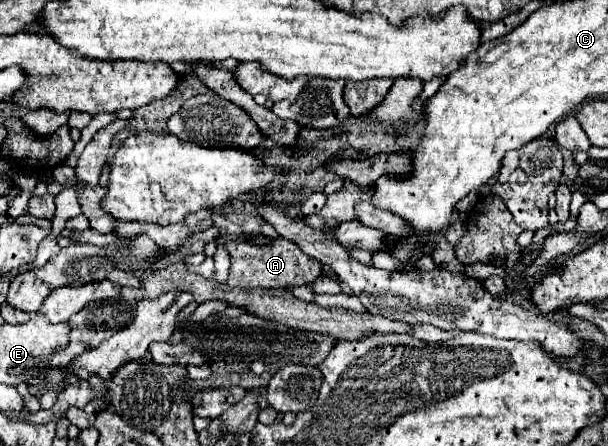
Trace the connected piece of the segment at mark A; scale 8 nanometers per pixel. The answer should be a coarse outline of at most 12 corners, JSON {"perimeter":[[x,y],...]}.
{"perimeter":[[292,239],[226,241],[228,287],[282,289],[322,273]]}

